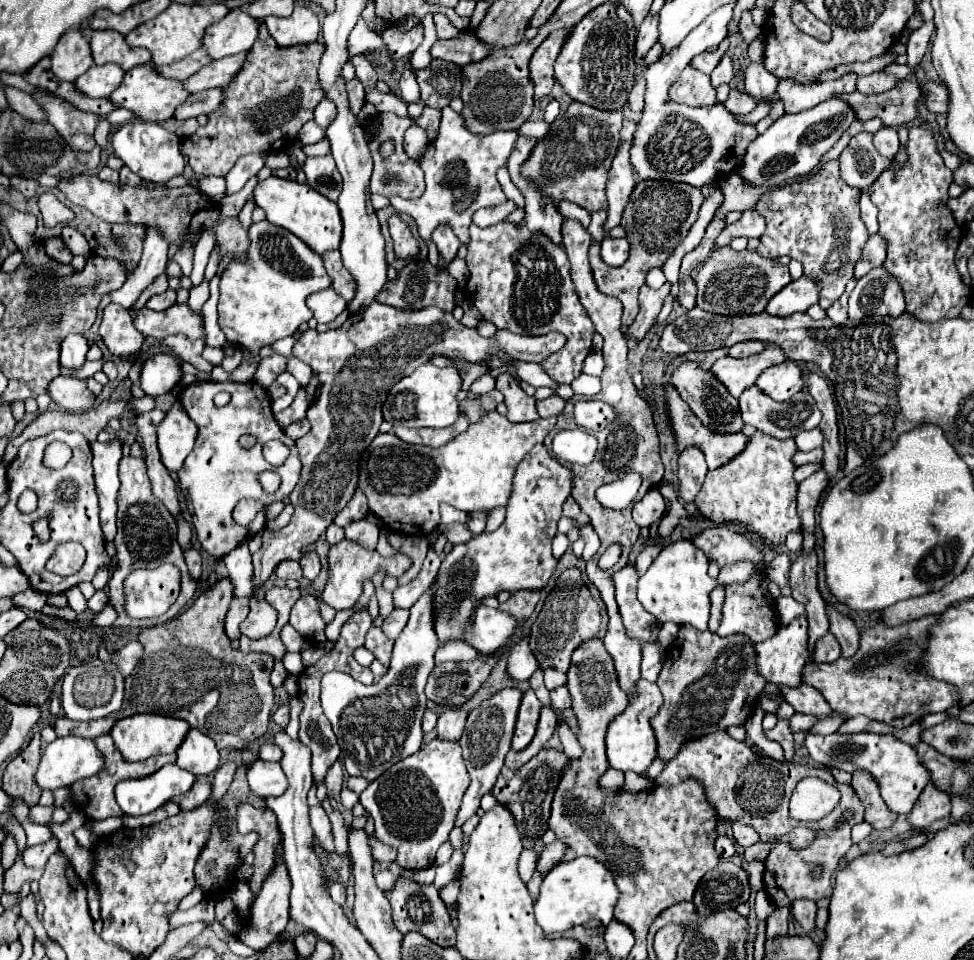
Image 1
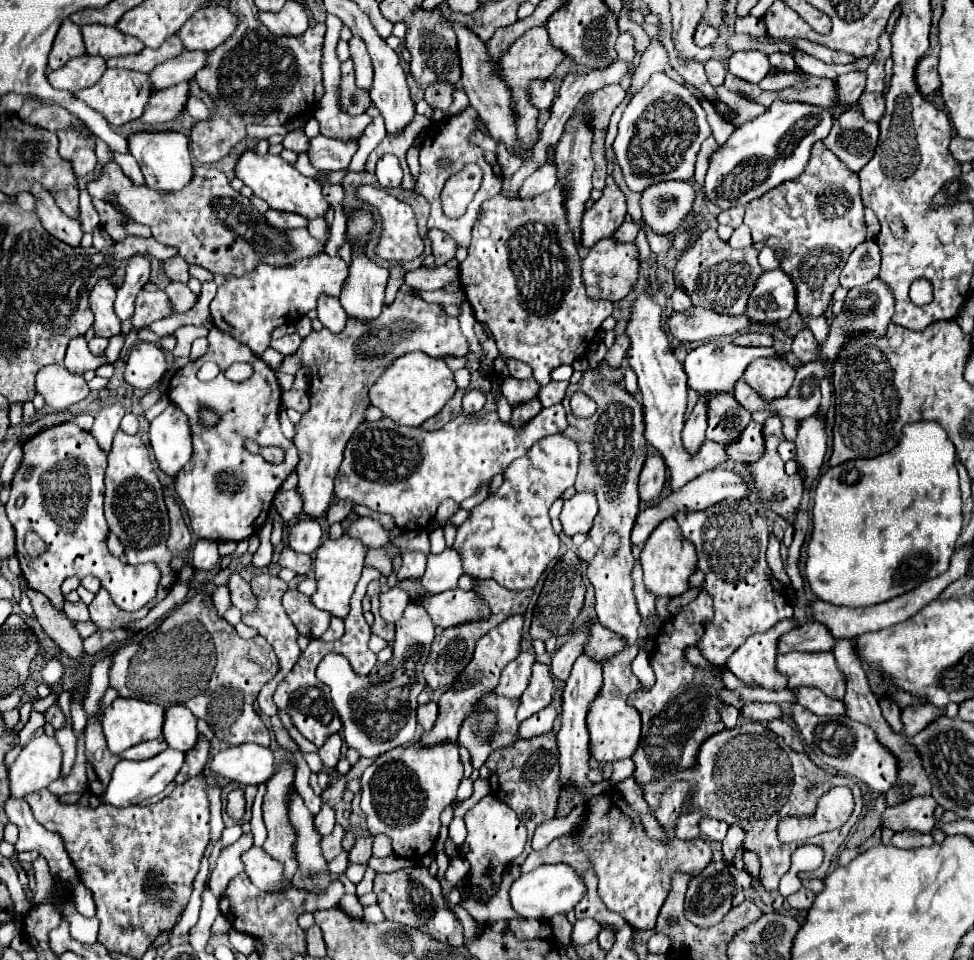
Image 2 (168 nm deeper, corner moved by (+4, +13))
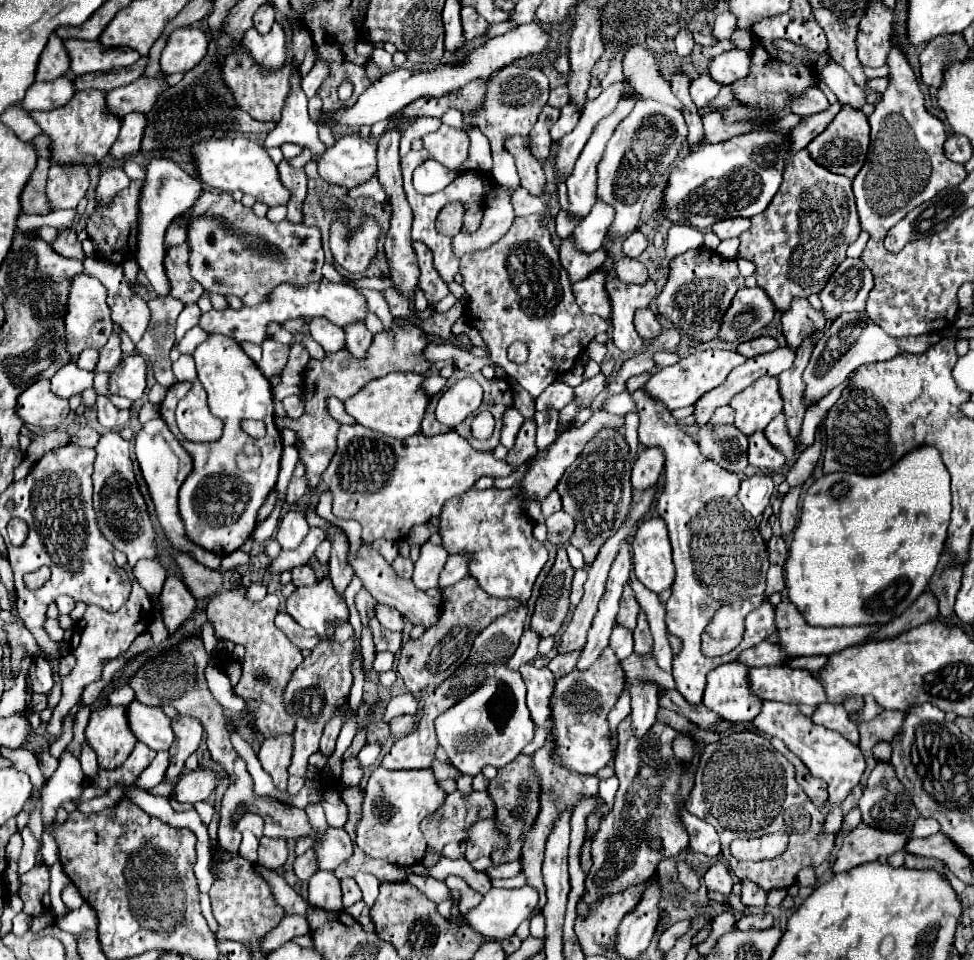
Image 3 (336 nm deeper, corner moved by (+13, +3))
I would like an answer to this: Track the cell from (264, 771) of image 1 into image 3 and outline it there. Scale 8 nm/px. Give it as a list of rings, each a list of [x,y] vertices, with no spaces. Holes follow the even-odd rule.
[[[201,767],[197,771],[189,771],[179,777],[179,781],[175,783],[173,797],[179,803],[205,801],[213,793],[213,789],[217,789],[217,783],[219,777],[211,769]]]

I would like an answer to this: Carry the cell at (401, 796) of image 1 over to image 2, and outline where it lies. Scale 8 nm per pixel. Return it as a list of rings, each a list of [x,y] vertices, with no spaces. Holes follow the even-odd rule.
[[[412,741],[380,755],[360,777],[362,811],[372,835],[384,833],[392,839],[394,853],[404,859],[420,859],[430,853],[440,831],[440,813],[456,797],[462,781],[462,759],[458,743],[444,741],[420,745]]]

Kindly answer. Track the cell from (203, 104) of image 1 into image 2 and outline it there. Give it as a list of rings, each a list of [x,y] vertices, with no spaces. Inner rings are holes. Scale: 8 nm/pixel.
[[[188,81],[156,91],[144,109],[142,121],[144,123],[164,123],[164,121],[176,119],[184,111],[188,97],[190,97]]]

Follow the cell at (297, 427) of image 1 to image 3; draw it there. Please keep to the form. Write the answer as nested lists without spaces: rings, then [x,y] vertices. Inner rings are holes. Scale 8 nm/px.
[[[291,395],[291,397],[283,399],[283,405],[291,419],[299,419],[303,415],[303,399],[299,395]]]

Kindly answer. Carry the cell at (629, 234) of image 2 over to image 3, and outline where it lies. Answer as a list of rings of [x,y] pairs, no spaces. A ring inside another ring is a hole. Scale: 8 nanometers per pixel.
[[[635,231],[623,241],[623,255],[631,257],[631,259],[637,259],[645,251],[647,243],[649,243],[647,237],[641,231]]]

